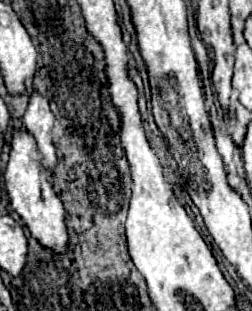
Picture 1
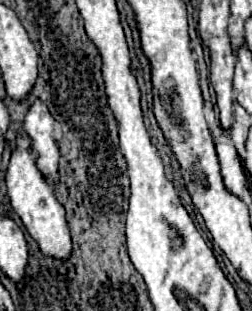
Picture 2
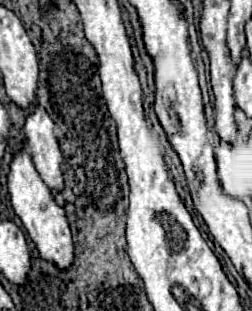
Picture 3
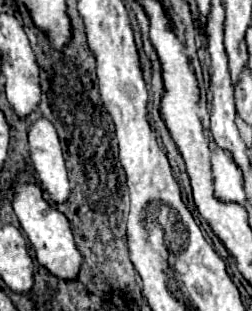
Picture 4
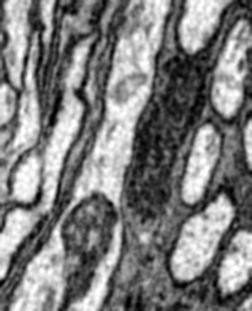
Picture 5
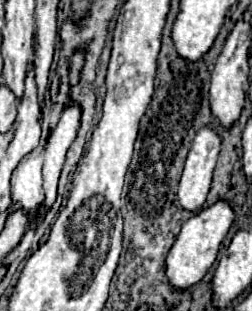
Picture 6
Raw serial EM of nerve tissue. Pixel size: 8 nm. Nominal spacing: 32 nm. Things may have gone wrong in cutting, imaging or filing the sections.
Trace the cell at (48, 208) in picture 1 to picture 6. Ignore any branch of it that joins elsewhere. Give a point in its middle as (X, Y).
(193, 252)

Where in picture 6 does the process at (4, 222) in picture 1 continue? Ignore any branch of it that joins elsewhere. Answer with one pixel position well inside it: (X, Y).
(240, 265)

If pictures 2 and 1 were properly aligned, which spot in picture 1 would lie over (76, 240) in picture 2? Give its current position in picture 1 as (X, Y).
(76, 240)

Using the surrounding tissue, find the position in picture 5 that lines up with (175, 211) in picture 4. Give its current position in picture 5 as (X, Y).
(76, 211)

